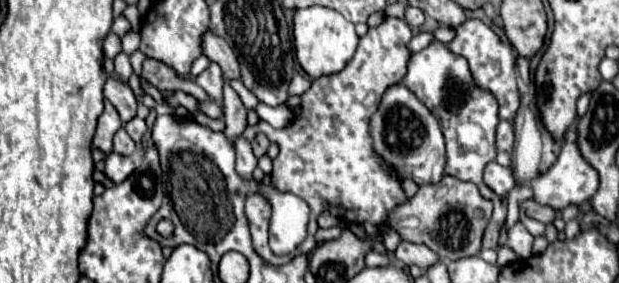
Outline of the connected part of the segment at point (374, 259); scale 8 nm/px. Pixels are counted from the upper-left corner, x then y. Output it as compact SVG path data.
M369 251L369 253L365 255L365 265L367 267L379 267L388 264L387 255L381 255L381 253L375 253L375 251Z

